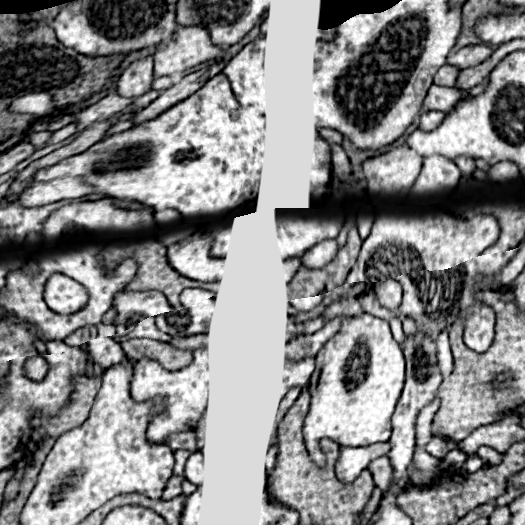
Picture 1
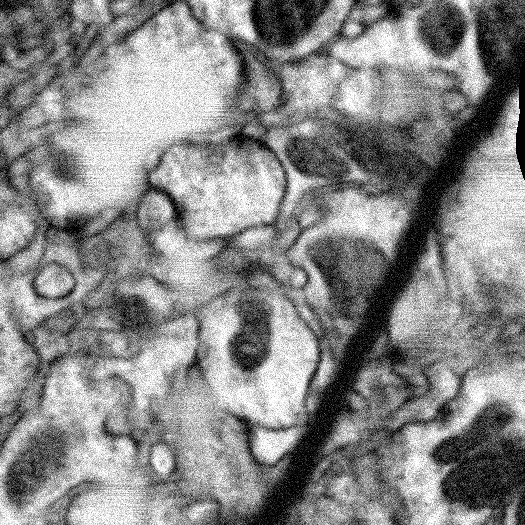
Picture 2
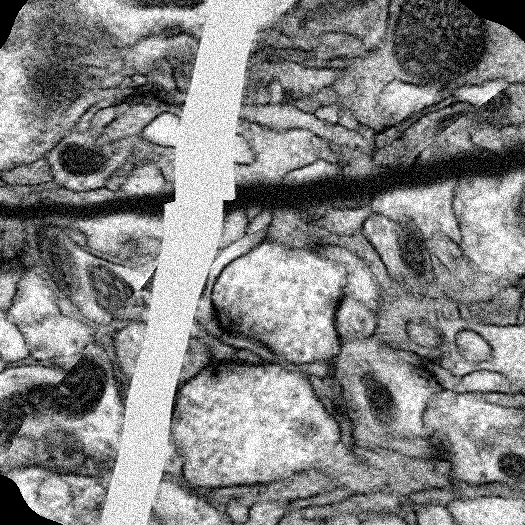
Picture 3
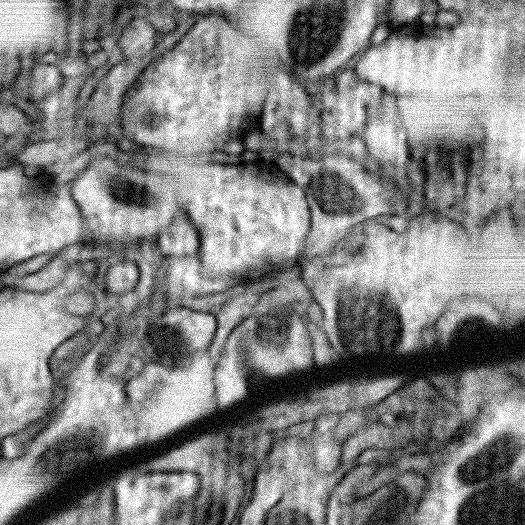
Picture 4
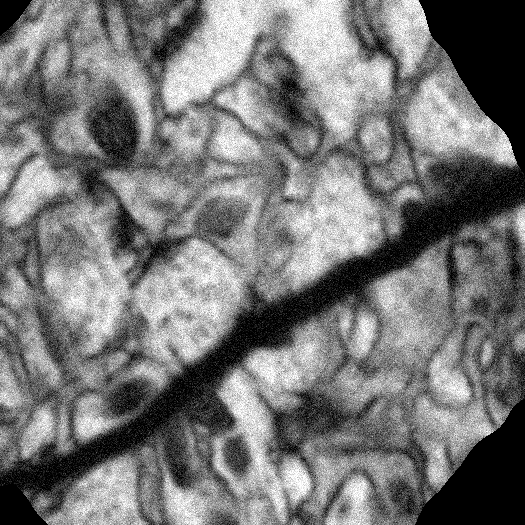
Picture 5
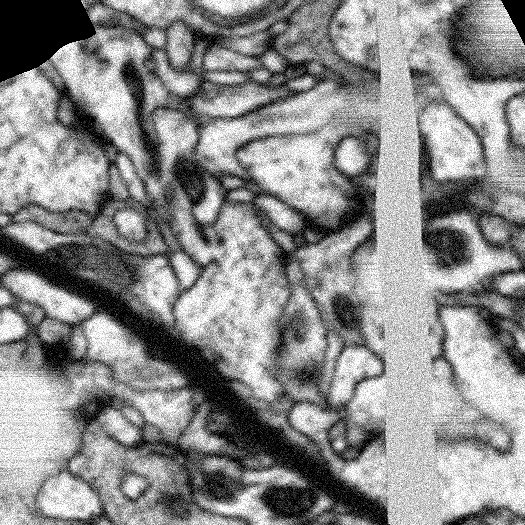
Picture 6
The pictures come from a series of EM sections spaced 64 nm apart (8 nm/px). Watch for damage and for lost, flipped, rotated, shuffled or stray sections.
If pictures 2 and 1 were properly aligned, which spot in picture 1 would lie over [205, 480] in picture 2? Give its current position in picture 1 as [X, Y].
[291, 498]

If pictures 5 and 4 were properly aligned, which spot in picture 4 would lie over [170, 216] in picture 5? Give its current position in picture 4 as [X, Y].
[294, 151]

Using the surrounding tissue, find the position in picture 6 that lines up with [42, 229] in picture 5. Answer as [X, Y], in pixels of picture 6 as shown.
[375, 140]

